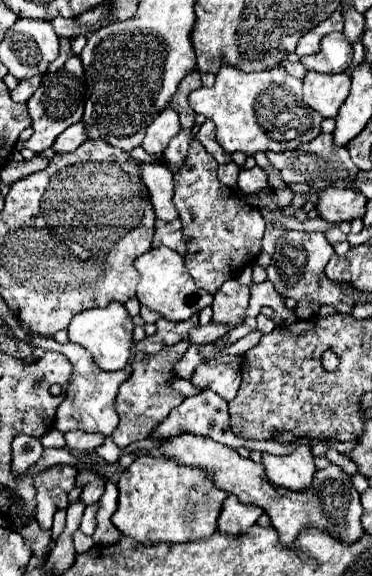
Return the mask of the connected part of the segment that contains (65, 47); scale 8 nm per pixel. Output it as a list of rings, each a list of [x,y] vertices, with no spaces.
[[[60,37],[60,55],[58,55],[58,59],[50,65],[50,71],[58,71],[58,69],[66,63],[66,59],[68,59],[68,57],[72,57],[70,39],[68,39],[68,37]]]

